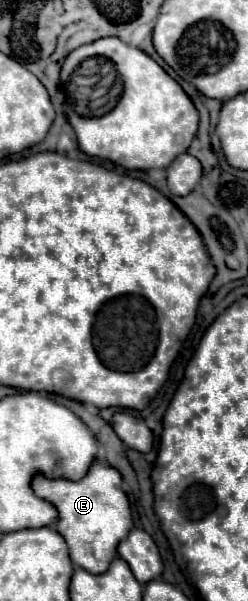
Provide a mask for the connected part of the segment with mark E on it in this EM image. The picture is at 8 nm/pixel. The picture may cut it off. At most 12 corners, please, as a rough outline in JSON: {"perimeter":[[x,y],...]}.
{"perimeter":[[116,468],[36,474],[70,560],[104,574],[132,526]]}

